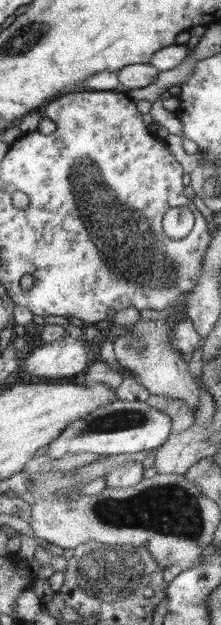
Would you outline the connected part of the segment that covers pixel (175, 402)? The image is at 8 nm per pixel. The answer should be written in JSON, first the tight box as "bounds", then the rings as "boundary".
{"bounds":[146,395,196,433],"boundary":[[[151,395],[146,401],[146,405],[155,407],[170,417],[171,433],[184,432],[194,424],[196,409],[189,407],[183,399]]]}

